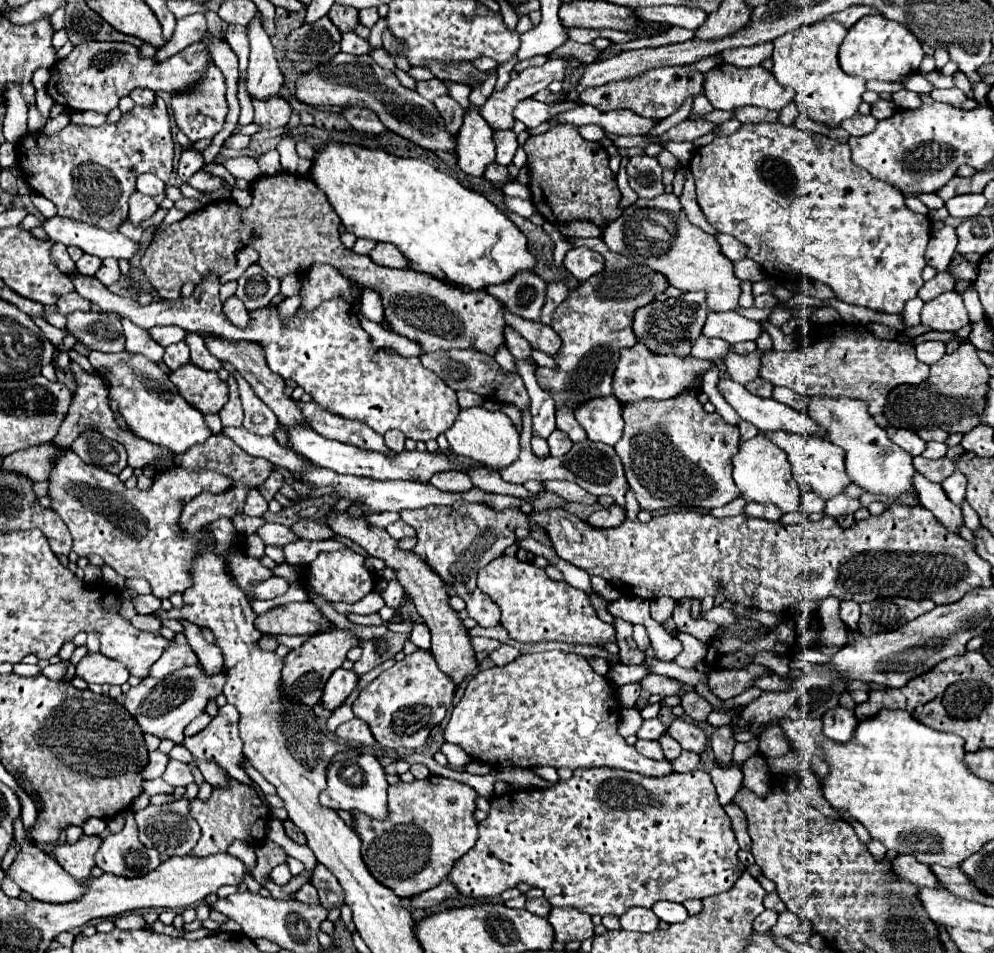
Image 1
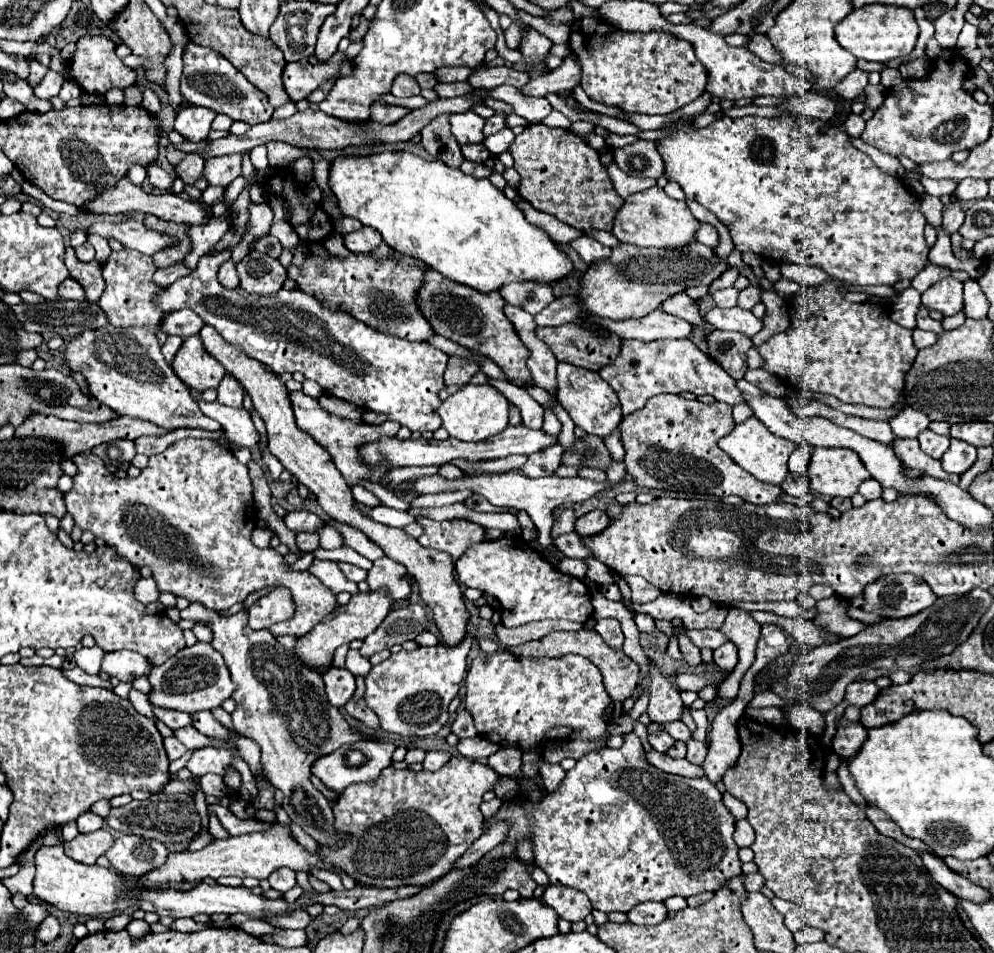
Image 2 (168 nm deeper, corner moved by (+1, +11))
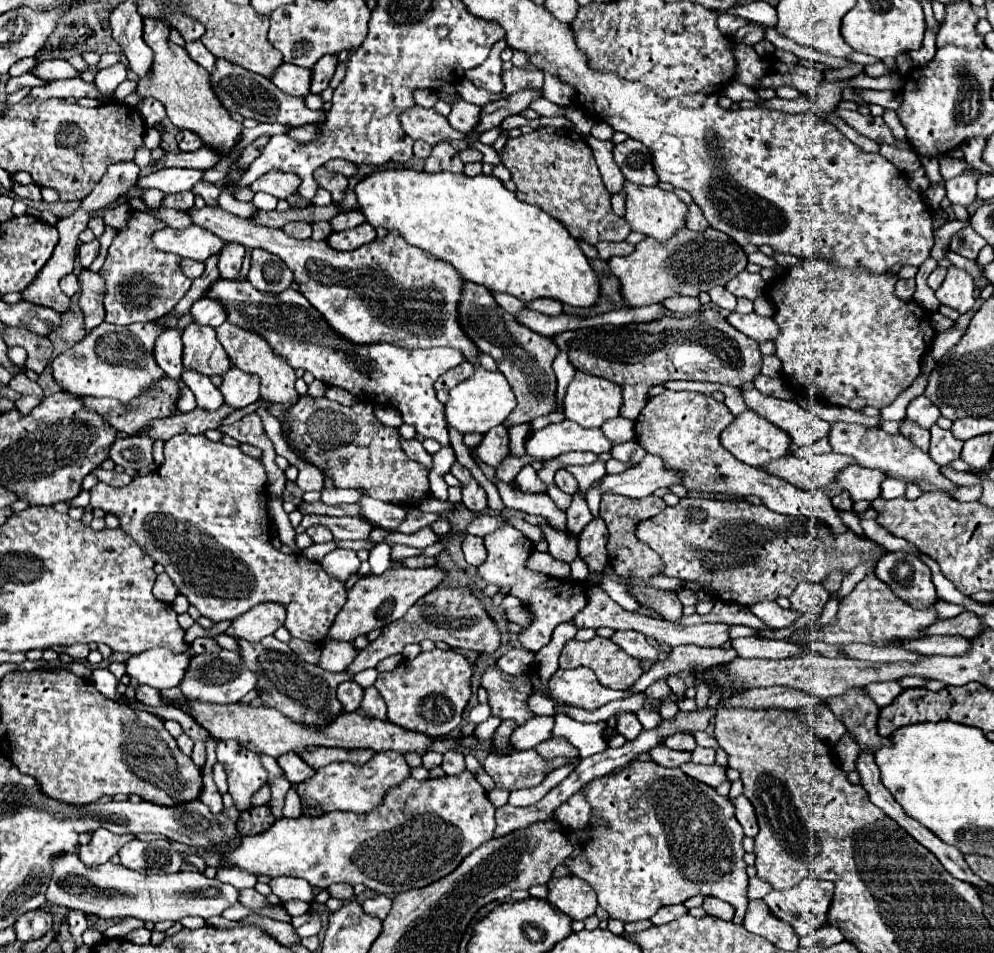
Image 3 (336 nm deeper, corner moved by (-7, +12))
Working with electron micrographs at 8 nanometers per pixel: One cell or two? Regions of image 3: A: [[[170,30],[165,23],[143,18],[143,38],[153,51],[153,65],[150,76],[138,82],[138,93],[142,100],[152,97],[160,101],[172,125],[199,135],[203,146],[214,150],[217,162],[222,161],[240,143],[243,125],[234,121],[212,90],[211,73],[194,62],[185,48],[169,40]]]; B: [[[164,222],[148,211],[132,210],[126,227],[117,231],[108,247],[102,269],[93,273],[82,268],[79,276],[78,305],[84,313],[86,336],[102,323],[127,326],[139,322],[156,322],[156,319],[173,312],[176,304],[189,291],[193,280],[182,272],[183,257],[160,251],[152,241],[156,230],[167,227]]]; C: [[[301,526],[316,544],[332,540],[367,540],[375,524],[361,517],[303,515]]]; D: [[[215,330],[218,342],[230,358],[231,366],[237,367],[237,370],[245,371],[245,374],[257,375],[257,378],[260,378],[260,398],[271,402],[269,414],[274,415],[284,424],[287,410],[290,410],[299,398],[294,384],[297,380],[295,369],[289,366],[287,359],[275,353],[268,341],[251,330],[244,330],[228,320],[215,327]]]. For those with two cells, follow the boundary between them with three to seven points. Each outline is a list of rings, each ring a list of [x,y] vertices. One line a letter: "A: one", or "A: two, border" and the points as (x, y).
A: one
B: two, border (98, 272), (104, 284), (102, 304), (105, 322)
C: two, border (306, 529), (316, 524), (324, 525), (332, 533), (334, 539)
D: one

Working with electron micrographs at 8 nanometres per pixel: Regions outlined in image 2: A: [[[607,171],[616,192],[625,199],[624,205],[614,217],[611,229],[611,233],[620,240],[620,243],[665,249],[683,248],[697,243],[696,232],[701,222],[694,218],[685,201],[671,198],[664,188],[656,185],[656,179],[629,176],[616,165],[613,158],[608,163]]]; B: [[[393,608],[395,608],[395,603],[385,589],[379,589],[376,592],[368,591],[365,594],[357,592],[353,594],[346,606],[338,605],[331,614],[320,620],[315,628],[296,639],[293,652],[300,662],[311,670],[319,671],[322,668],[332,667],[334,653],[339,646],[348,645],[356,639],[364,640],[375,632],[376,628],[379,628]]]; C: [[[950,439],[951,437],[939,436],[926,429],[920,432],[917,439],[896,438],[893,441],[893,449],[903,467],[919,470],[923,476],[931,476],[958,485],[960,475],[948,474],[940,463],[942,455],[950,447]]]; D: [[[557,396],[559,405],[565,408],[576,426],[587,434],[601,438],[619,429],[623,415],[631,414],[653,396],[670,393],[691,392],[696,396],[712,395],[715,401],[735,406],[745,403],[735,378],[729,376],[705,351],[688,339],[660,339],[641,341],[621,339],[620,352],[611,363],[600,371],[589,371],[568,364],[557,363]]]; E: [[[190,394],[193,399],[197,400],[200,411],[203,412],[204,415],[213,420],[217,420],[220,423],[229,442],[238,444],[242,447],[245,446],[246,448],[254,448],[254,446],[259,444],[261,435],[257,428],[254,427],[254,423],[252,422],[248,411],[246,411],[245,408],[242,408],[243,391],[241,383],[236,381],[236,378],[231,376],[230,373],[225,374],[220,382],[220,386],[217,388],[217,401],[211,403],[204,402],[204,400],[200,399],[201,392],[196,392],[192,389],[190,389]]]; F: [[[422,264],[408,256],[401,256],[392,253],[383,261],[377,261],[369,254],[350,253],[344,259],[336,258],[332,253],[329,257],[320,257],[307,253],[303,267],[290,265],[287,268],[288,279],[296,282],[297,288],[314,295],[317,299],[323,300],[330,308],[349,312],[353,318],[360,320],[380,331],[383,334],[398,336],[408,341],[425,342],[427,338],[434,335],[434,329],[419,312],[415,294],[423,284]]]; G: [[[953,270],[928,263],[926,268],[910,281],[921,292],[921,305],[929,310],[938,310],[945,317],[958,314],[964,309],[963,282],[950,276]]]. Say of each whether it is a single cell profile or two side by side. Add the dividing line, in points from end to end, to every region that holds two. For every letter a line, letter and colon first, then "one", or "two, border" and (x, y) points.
A: two, border (655, 185), (636, 191), (625, 199)
B: one
C: two, border (917, 438), (919, 447), (932, 458), (939, 460)
D: two, border (598, 371), (599, 376), (615, 393), (622, 415)
E: two, border (217, 401), (223, 405), (241, 408)
F: one
G: two, border (949, 276), (939, 279), (921, 293)

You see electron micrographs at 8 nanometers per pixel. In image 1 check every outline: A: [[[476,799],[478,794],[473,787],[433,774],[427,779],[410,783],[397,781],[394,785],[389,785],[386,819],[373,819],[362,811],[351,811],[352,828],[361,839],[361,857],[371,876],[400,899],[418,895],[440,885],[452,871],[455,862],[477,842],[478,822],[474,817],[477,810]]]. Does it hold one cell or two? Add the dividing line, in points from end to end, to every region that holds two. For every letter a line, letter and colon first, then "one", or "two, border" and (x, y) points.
A: one

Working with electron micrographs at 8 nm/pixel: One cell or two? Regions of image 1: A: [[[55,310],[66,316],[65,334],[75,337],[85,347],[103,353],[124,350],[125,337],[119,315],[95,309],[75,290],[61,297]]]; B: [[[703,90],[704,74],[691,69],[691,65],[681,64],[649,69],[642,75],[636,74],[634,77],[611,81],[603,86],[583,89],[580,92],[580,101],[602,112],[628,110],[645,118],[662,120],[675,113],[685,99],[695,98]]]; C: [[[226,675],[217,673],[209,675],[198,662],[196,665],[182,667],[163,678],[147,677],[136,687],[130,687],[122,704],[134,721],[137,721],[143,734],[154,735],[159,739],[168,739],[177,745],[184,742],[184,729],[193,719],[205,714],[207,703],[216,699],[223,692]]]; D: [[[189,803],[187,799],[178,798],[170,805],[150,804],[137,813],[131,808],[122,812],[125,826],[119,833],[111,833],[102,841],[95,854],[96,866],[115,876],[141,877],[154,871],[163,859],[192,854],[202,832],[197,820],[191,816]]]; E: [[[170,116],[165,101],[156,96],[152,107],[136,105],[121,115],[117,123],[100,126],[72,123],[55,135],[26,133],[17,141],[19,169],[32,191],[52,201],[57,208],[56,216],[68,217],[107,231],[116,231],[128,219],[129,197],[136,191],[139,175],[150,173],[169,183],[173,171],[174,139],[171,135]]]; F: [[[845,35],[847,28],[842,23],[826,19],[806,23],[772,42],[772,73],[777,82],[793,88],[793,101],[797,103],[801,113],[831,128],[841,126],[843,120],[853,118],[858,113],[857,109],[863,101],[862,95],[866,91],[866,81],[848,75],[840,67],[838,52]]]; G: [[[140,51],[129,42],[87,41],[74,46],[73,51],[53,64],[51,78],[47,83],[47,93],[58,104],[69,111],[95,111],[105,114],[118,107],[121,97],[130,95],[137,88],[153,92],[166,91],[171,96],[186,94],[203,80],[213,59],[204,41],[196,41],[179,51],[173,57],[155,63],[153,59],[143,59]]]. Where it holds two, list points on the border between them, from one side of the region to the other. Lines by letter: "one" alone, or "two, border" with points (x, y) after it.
A: two, border (94, 308), (85, 311), (74, 310), (66, 316)
B: one
C: one
D: two, border (134, 813), (137, 838), (146, 846), (152, 847), (162, 859)
E: one
F: one
G: one

